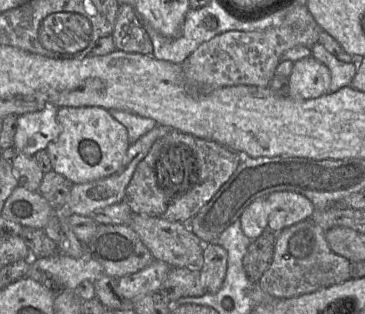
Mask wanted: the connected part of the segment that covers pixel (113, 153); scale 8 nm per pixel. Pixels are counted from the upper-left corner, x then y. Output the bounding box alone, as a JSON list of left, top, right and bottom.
[46,107,129,184]

